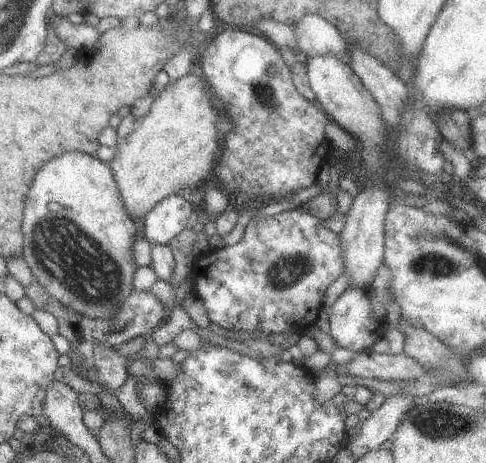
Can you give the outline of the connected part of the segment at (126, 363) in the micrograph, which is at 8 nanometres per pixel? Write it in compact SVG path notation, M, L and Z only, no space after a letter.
M102 343L94 344L93 358L97 382L106 390L116 392L130 375L128 371L132 359L120 354L116 348Z

